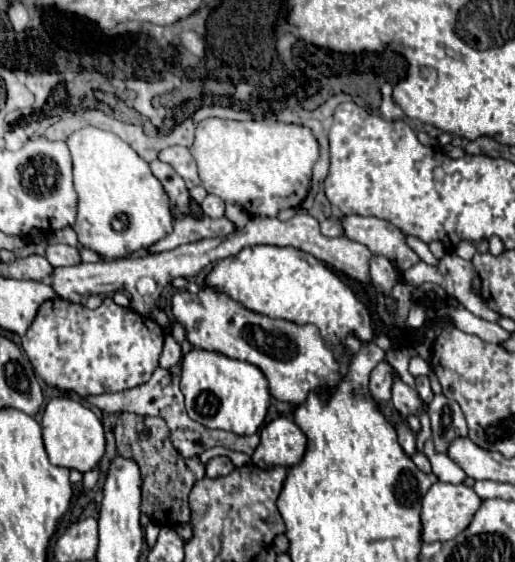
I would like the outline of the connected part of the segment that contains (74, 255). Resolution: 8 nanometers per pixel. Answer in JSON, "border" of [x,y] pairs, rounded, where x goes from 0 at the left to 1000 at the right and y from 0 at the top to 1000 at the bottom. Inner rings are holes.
{"border":[[[99,432],[87,440],[91,461],[103,475],[126,475],[126,472],[150,472],[153,461],[153,447],[146,440],[122,436],[122,432]]]}

